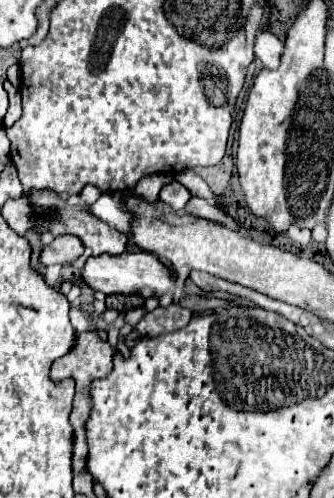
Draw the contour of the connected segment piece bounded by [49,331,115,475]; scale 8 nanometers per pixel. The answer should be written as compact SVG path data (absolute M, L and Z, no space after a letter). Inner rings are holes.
M83 331L83 333L77 333L75 335L75 343L73 347L69 349L67 355L63 355L59 361L55 361L51 365L51 371L49 371L49 377L53 383L61 383L65 379L73 379L75 381L75 399L73 399L73 411L71 411L71 427L73 427L73 473L75 475L83 475L87 473L87 455L89 455L89 445L87 445L87 437L85 437L85 423L89 419L89 413L91 413L91 395L89 395L89 389L91 389L91 383L95 379L101 379L101 377L107 377L113 369L113 347L107 343L107 341L101 341L97 337L95 331Z

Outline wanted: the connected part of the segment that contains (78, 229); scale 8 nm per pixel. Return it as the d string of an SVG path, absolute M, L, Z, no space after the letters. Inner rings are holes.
M33 189L25 195L33 207L33 231L39 233L41 237L51 235L51 237L59 237L59 235L75 235L81 239L81 243L93 251L93 255L119 255L125 251L125 243L127 237L123 233L119 233L115 227L107 225L105 221L101 221L99 217L95 217L89 207L85 203L79 205L69 205L65 199L59 197L59 193L51 191L51 189Z

